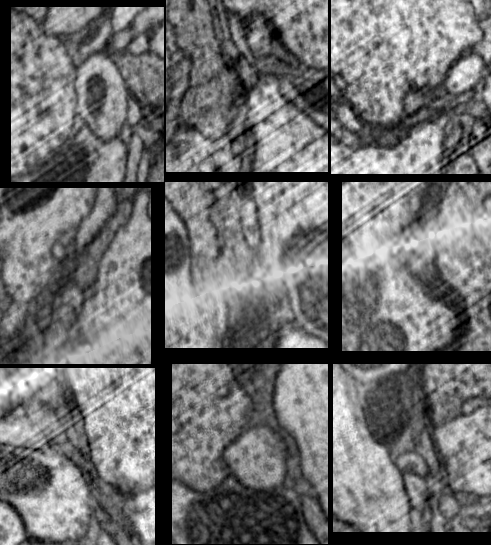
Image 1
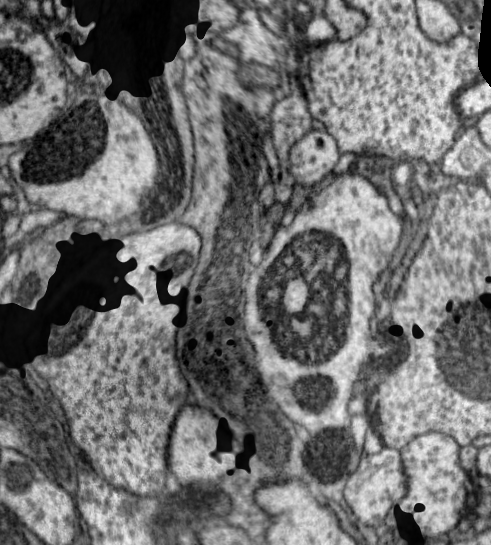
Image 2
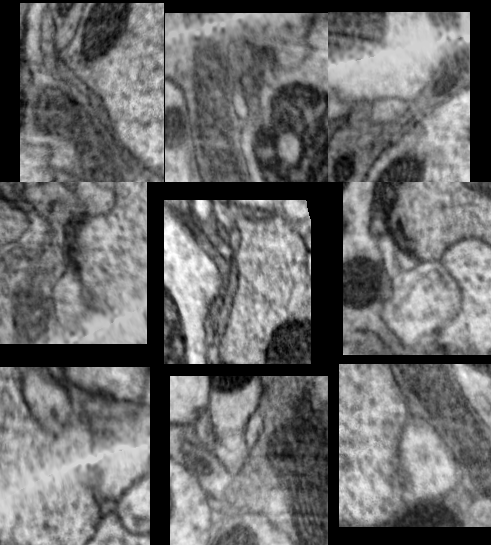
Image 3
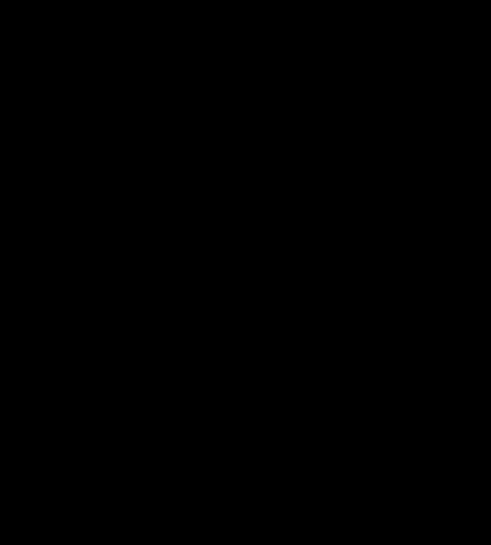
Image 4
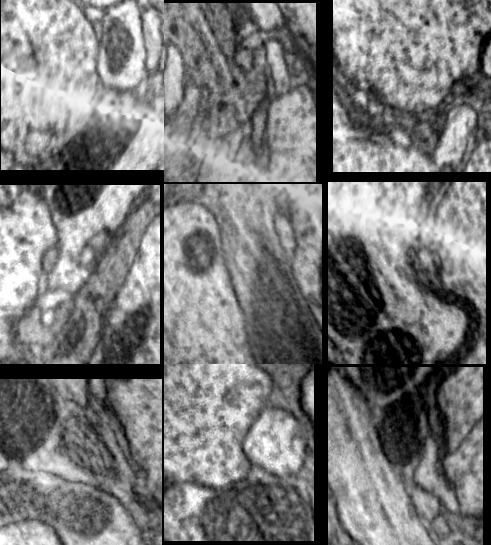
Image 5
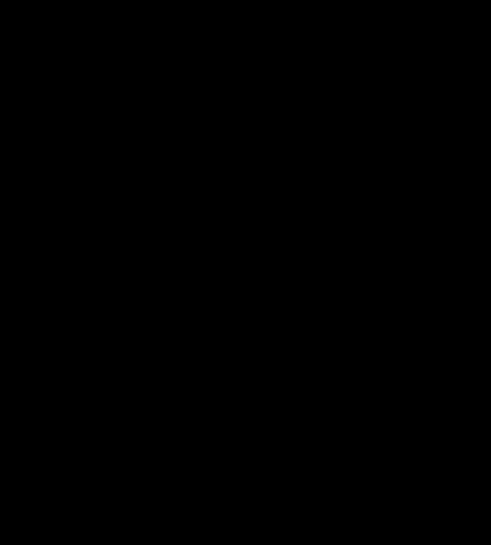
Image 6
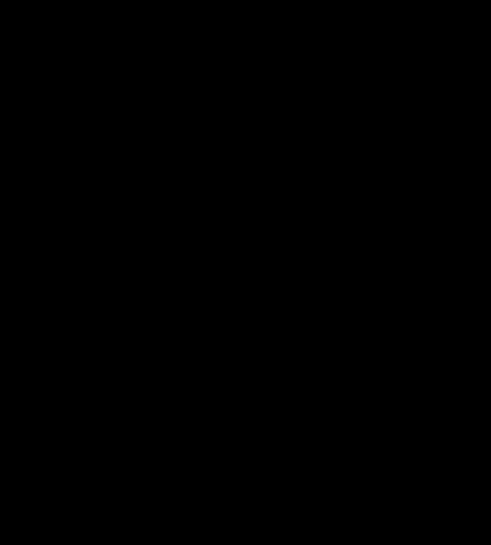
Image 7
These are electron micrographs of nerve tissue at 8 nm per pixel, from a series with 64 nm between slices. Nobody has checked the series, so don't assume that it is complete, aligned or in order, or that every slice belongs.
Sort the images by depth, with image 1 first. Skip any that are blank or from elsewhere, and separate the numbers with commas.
1, 5, 2, 3

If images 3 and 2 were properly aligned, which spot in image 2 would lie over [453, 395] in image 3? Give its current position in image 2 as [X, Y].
[249, 383]

